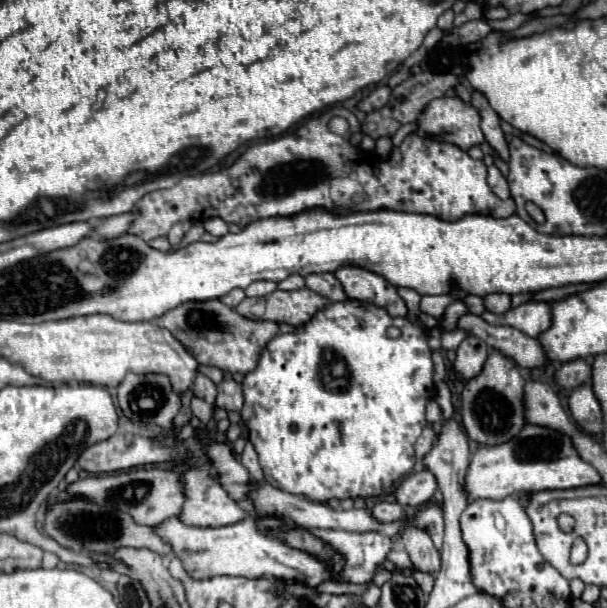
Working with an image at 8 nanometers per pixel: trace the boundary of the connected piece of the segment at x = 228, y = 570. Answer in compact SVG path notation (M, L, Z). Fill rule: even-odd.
M167 518L155 526L155 534L171 546L173 556L177 556L191 578L209 578L209 576L273 576L273 578L295 578L311 588L321 582L331 580L331 570L327 562L313 558L307 552L295 550L281 540L275 540L255 526L253 518L241 522L219 526L219 528L195 528L185 526L179 518Z

